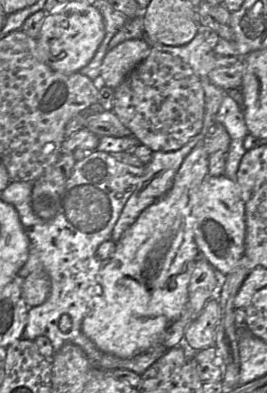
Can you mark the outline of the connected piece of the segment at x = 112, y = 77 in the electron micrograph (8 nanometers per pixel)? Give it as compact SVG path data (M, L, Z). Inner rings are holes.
M144 39L126 40L108 50L100 73L104 86L117 88L130 72L148 56L149 51L150 45Z

